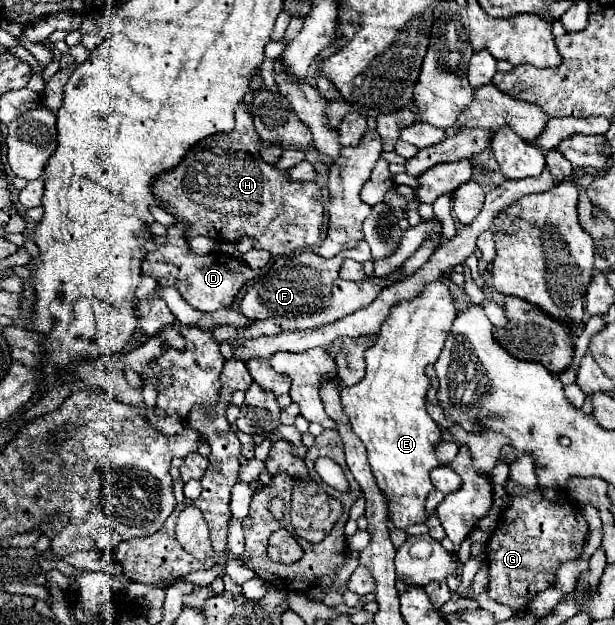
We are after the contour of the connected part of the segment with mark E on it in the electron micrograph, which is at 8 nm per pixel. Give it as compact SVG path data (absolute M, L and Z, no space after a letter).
M442 277L426 285L420 297L398 303L384 321L376 343L366 349L366 377L354 387L340 387L342 409L368 449L372 473L388 501L388 517L398 529L426 521L426 497L434 491L430 471L442 465L434 455L442 433L424 407L430 387L424 369L440 357L456 315L448 281Z

